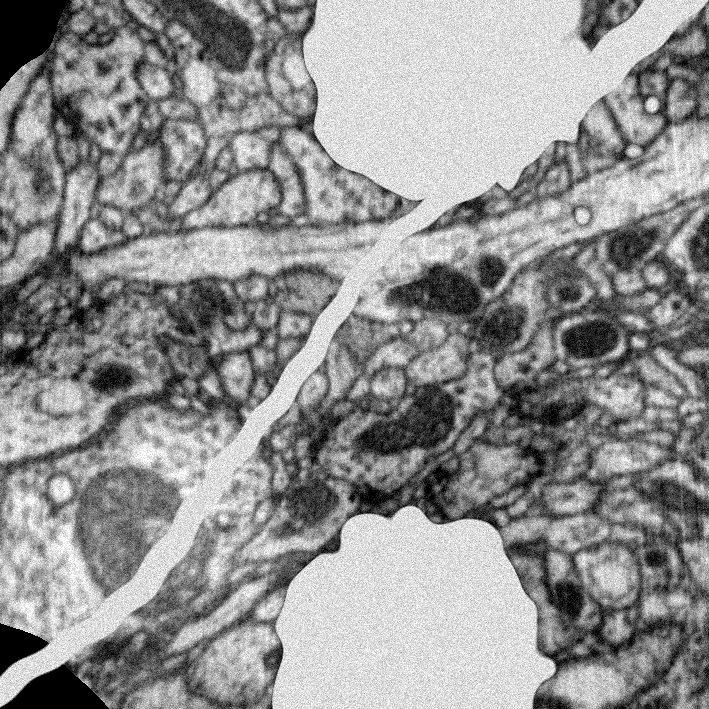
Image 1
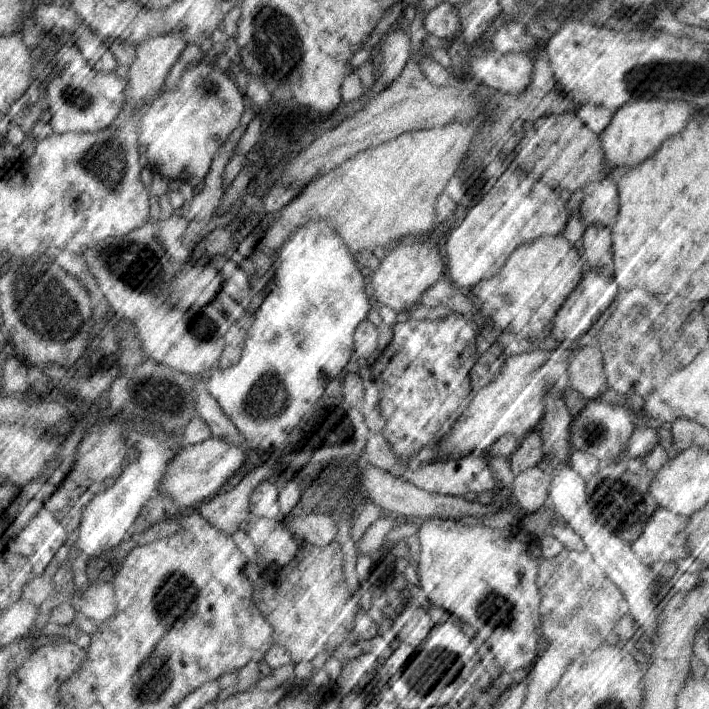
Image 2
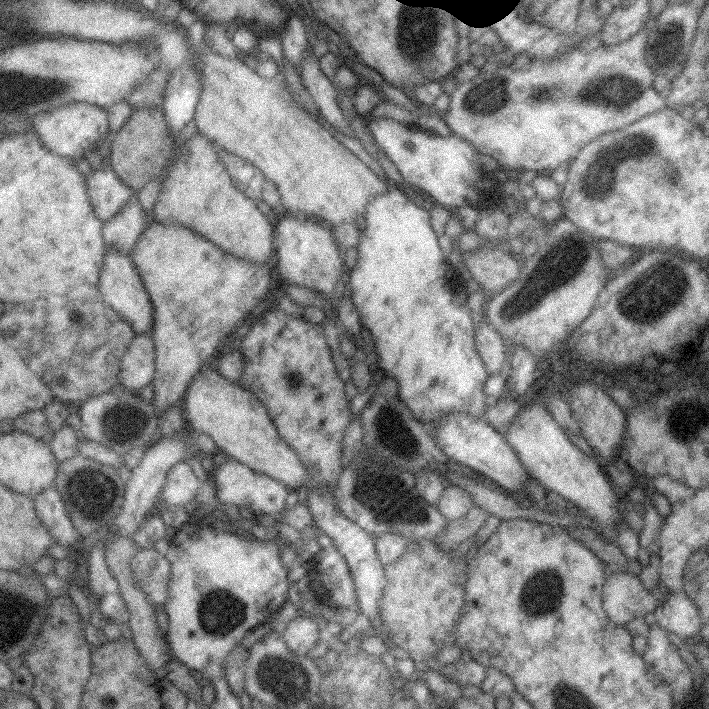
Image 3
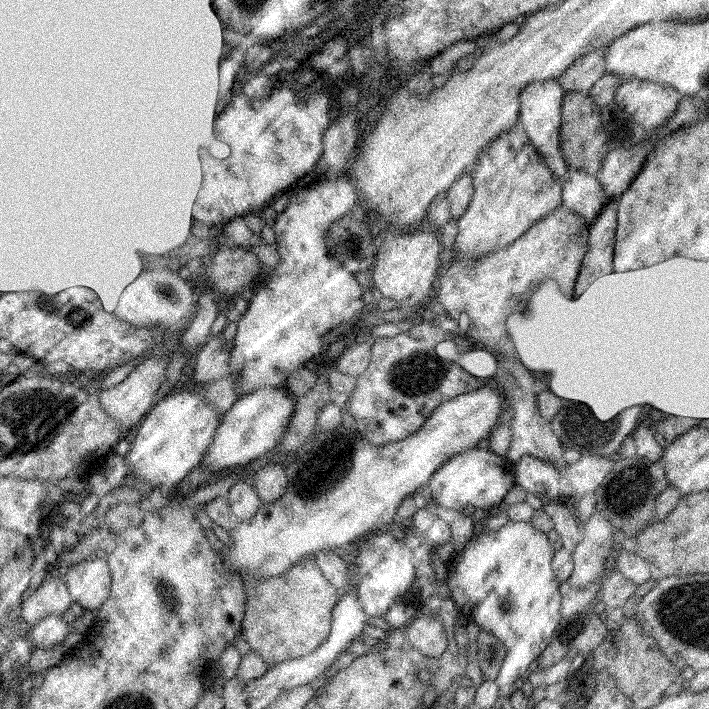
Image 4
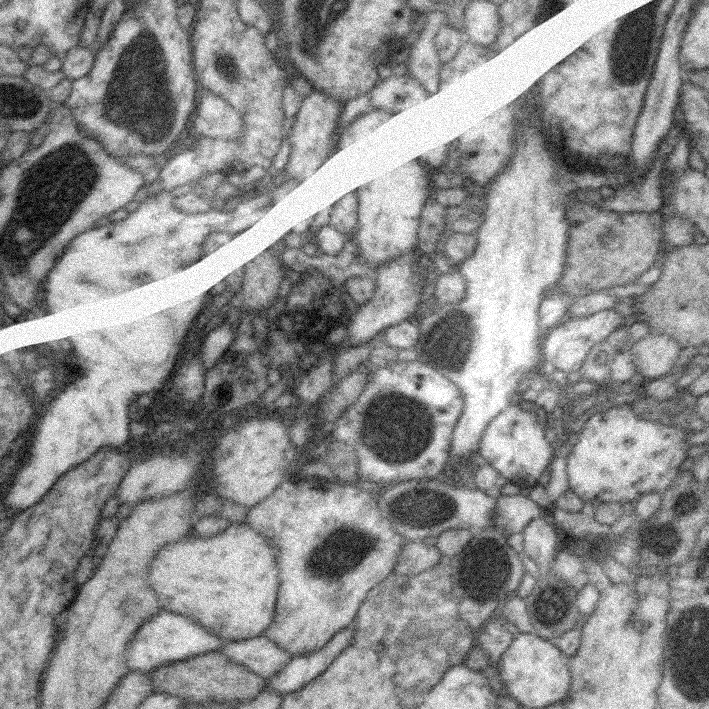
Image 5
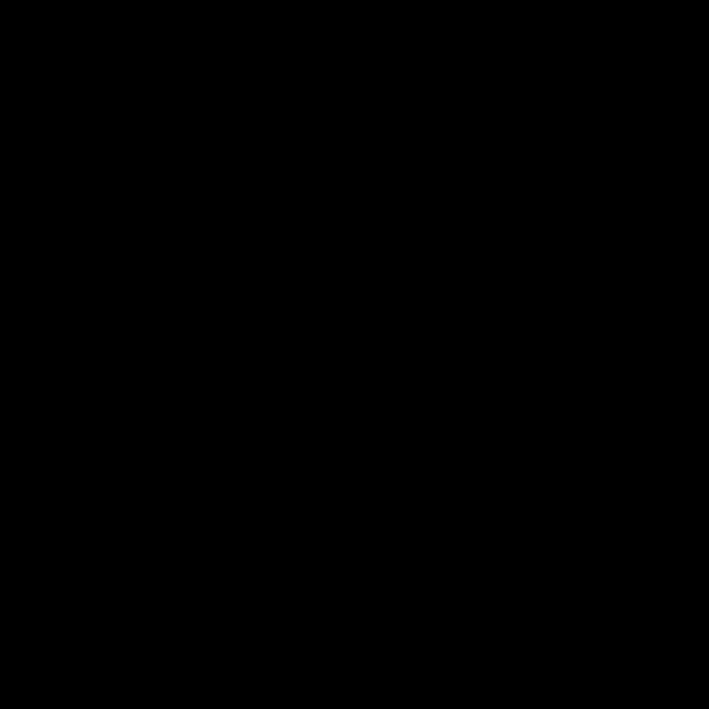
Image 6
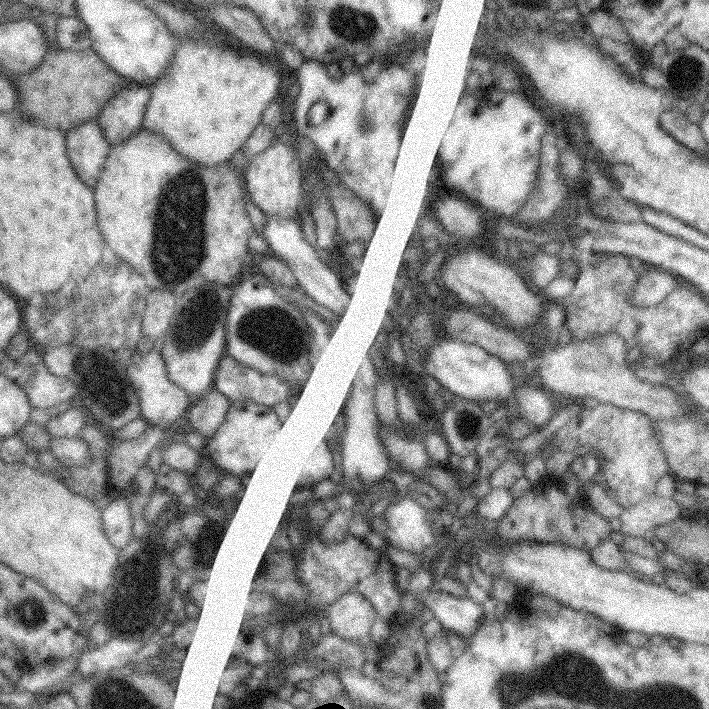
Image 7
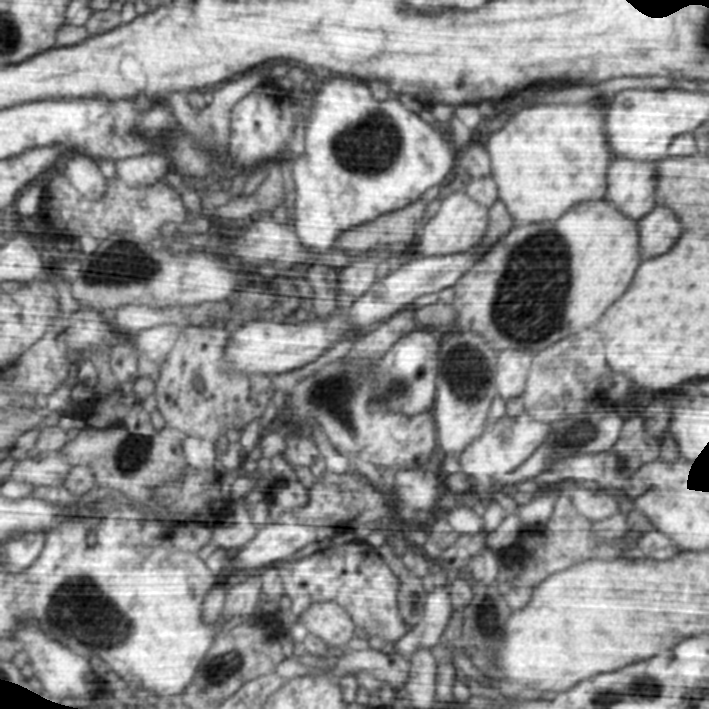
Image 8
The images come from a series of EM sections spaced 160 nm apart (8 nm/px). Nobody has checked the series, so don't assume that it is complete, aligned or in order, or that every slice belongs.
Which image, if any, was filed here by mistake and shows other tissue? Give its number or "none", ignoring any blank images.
1

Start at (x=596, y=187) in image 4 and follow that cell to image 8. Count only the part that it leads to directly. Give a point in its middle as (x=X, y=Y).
(x=630, y=184)

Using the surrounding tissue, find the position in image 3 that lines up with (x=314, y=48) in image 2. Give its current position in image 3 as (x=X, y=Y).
(x=375, y=56)

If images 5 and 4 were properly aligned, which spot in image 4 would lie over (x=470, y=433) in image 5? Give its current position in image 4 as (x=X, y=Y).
(x=440, y=431)

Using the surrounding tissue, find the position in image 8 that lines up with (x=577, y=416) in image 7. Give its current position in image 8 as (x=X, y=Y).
(x=121, y=335)

